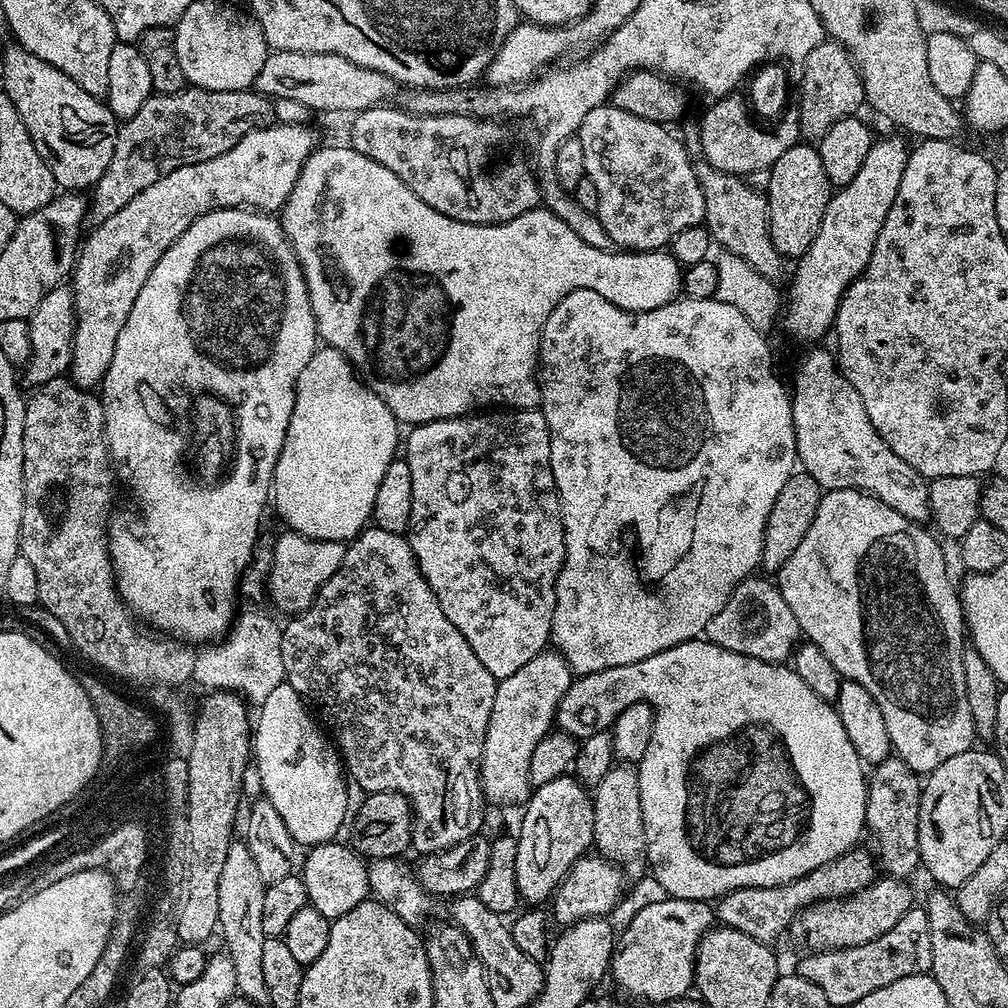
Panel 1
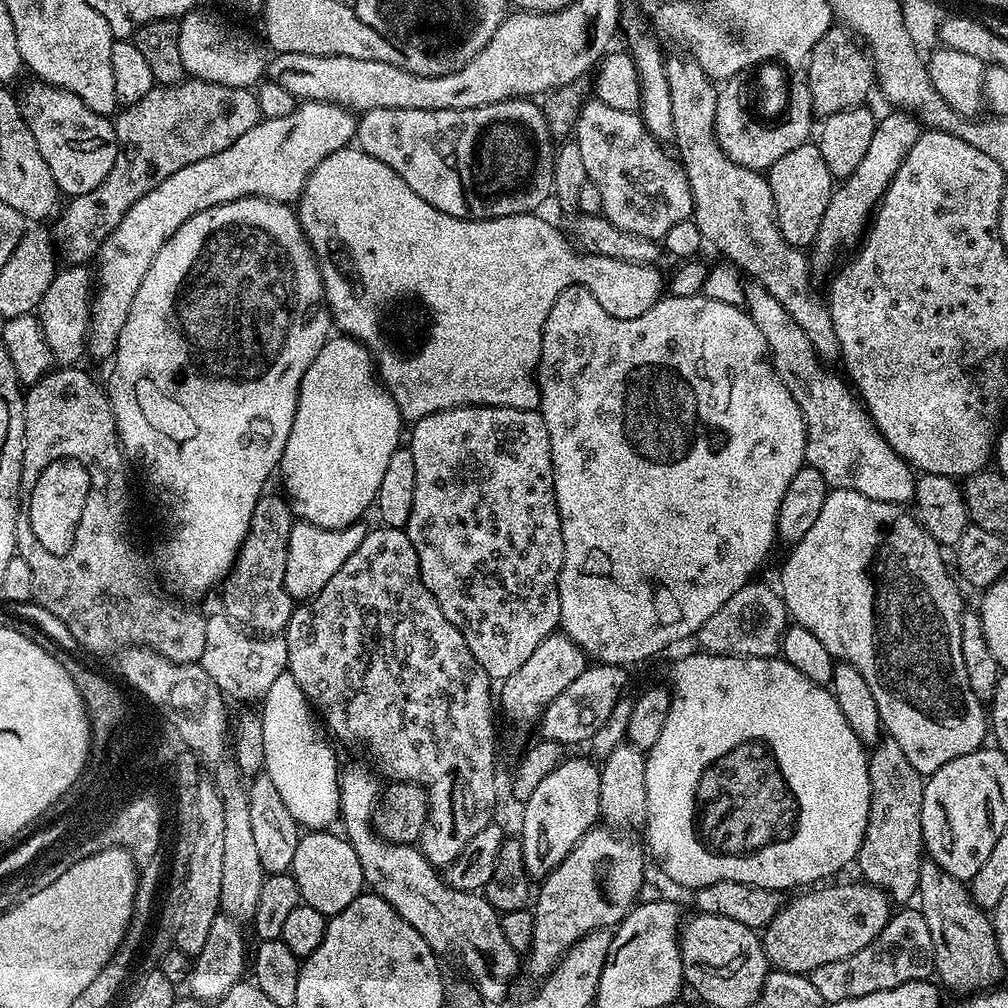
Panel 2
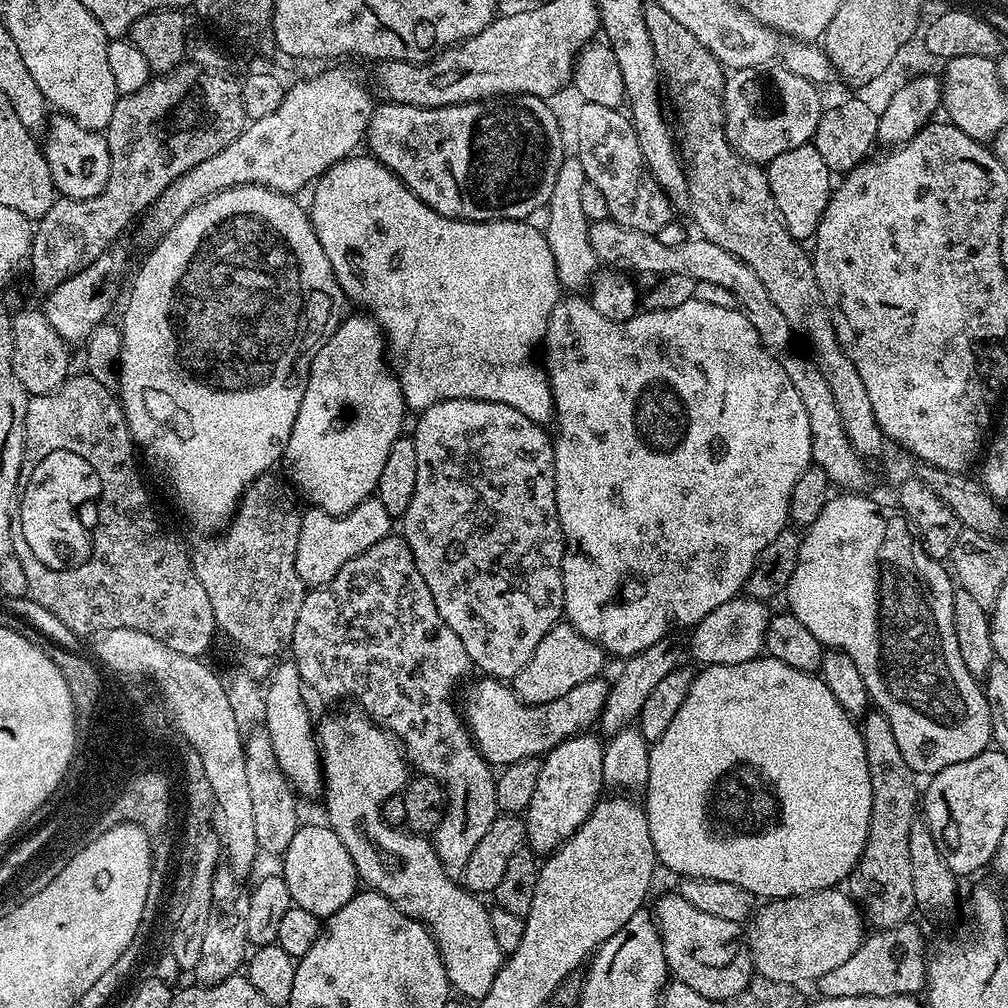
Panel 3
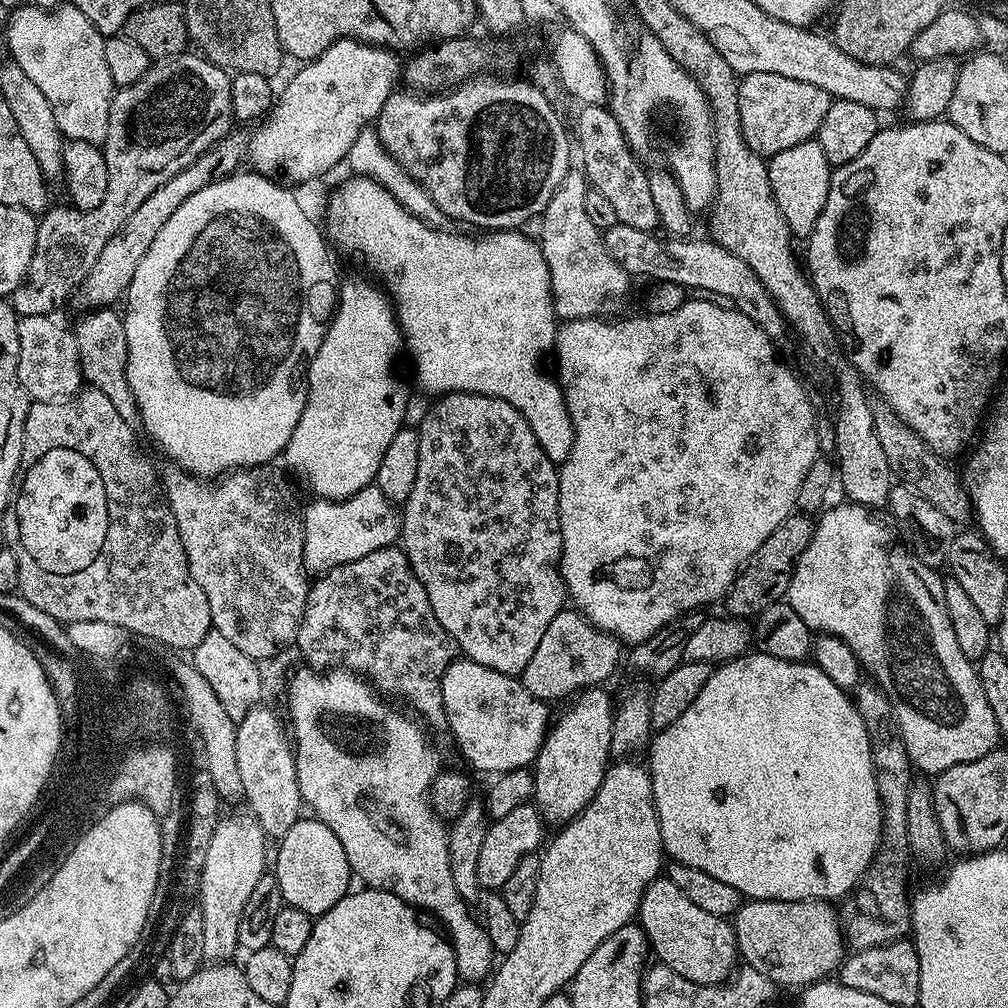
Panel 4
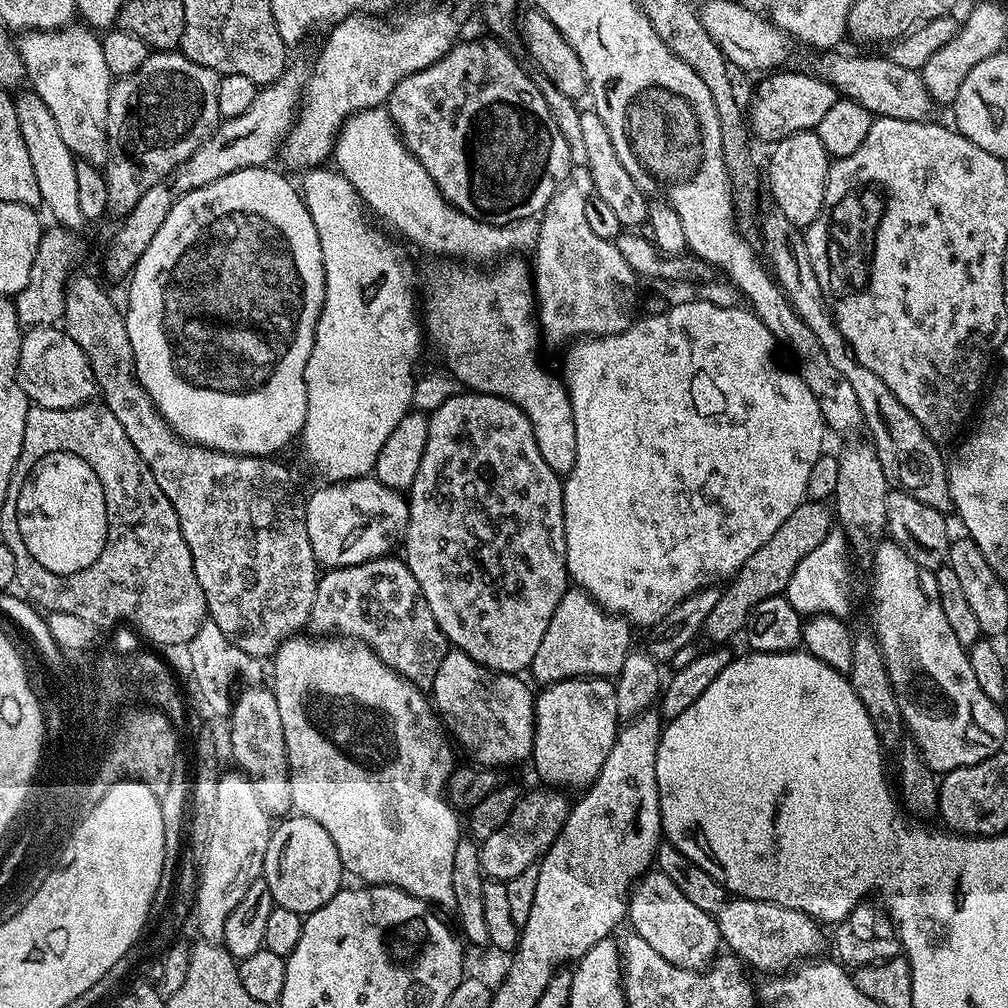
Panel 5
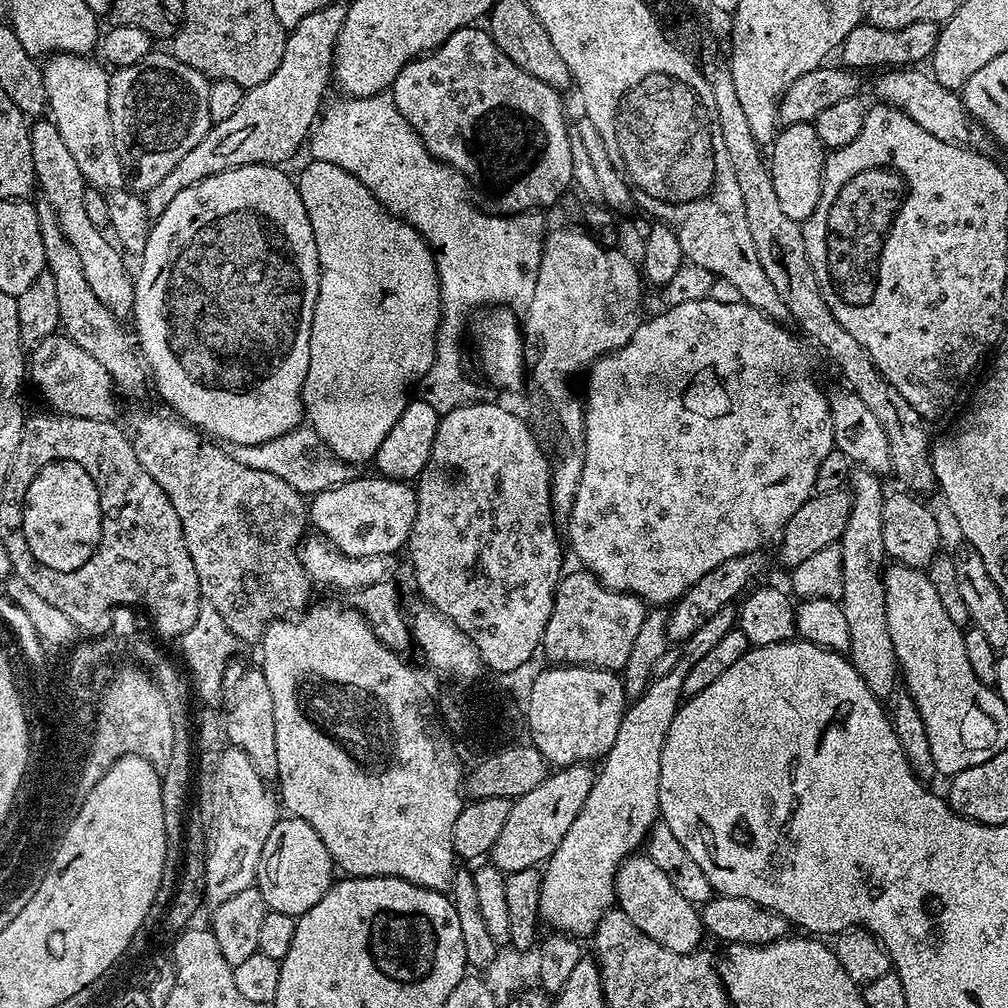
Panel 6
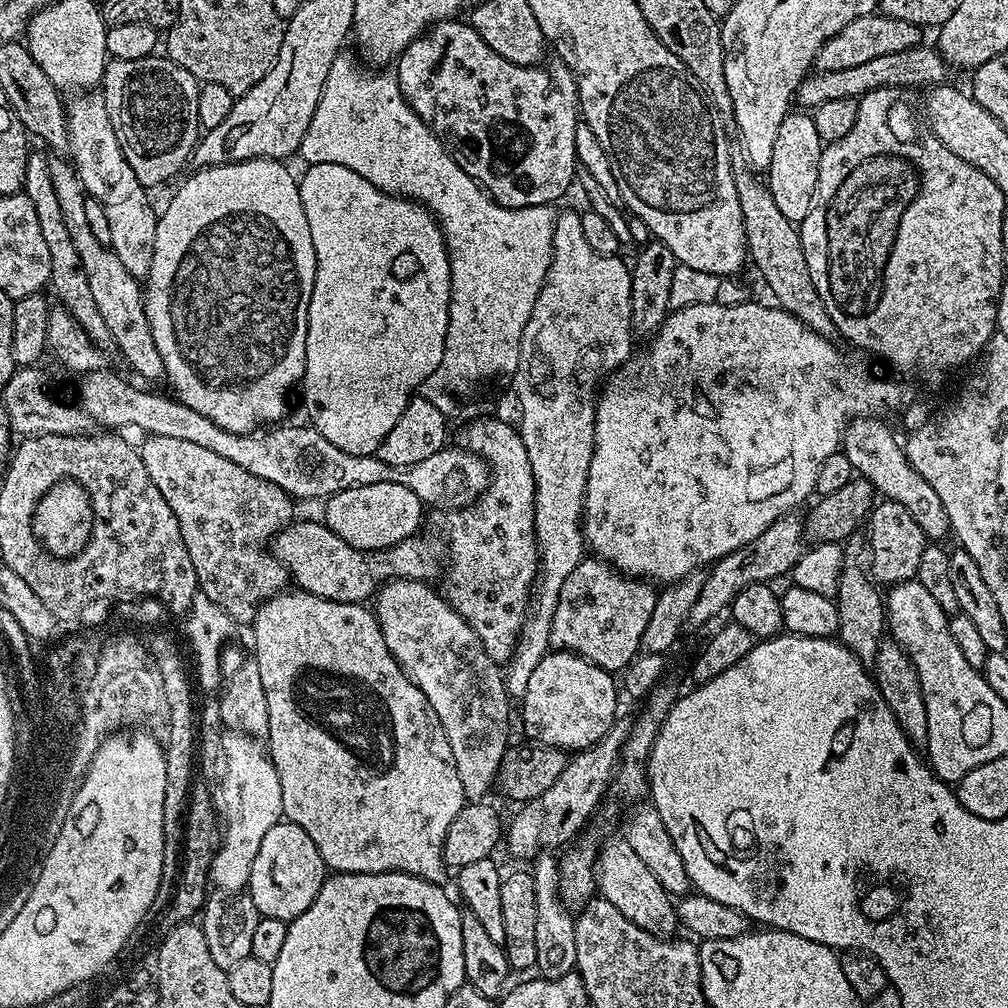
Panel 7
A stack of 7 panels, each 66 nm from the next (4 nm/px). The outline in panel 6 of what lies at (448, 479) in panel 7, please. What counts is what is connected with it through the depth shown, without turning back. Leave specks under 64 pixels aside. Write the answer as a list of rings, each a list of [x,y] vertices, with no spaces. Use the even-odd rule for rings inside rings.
[[[63,334],[47,336],[38,342],[30,352],[26,372],[36,383],[38,391],[44,395],[53,413],[74,418],[94,418],[95,420],[112,420],[116,412],[116,395],[118,389],[101,364],[75,344],[70,337]],[[301,426],[278,438],[270,439],[269,442],[256,443],[254,446],[231,445],[228,451],[236,462],[277,475],[303,496],[313,496],[342,485],[356,474],[355,467],[347,461],[337,459],[310,426]]]

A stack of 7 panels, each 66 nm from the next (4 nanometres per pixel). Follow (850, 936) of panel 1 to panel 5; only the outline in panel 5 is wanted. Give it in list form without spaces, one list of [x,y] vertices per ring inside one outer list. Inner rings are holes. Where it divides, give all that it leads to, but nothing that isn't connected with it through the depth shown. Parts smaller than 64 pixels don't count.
[[[744,897],[727,899],[715,917],[725,947],[750,968],[752,966],[756,970],[768,972],[764,974],[789,971],[797,962],[821,955],[824,944],[826,946],[826,936],[824,940],[823,927],[819,921],[801,911],[764,900]]]

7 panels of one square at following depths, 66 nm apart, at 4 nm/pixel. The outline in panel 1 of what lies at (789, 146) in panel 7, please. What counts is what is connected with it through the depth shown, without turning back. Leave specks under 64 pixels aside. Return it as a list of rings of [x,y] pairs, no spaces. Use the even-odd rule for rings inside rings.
[[[808,142],[795,144],[767,173],[768,188],[768,229],[774,248],[785,258],[798,258],[810,250],[814,234],[822,226],[822,214],[833,194],[832,183],[826,178],[826,169],[822,167],[819,147]]]

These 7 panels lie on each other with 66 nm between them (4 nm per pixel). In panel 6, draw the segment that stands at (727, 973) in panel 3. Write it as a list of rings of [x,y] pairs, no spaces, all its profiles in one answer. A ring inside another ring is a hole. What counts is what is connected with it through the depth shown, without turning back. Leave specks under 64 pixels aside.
[[[643,855],[629,856],[616,871],[615,903],[638,931],[674,954],[697,951],[701,947],[700,939],[706,936],[697,905],[686,902],[686,898],[674,890],[670,878]]]

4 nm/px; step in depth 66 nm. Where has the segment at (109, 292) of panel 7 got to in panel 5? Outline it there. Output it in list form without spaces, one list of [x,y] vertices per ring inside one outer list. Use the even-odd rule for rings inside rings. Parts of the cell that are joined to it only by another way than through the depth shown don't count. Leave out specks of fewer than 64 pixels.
[[[33,91],[26,96],[15,97],[15,109],[18,113],[18,126],[21,127],[22,138],[25,139],[26,150],[29,151],[30,162],[33,163],[34,176],[38,190],[41,191],[43,205],[49,209],[57,225],[72,231],[85,227],[86,221],[79,209],[77,159],[62,139],[55,119],[46,104]]]

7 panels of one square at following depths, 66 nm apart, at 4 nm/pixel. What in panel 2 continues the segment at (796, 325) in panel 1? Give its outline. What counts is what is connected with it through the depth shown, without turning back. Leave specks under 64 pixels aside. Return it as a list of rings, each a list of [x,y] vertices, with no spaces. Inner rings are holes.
[[[899,110],[889,113],[889,116],[881,115],[877,119],[874,138],[870,138],[870,146],[858,170],[839,181],[830,198],[830,206],[826,206],[826,214],[822,214],[822,226],[816,235],[816,243],[810,248],[810,260],[817,269],[826,267],[839,254],[840,248],[851,249],[861,243],[880,200],[886,194],[889,182],[894,174],[898,174],[906,154],[914,150],[914,142],[918,142],[922,131],[920,121]]]

